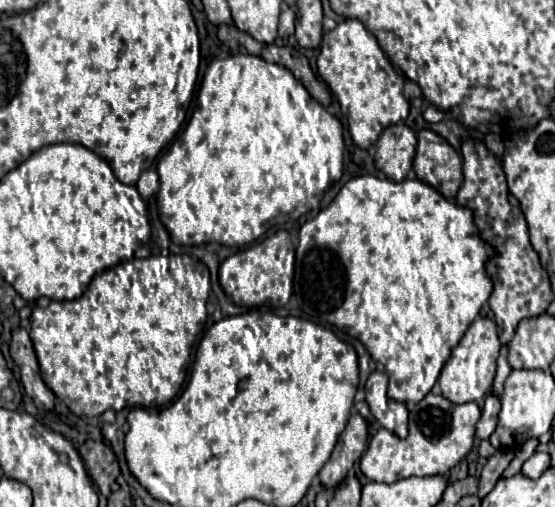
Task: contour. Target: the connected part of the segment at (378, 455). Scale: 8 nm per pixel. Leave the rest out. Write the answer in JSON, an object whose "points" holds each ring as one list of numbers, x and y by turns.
{"points":[[426,394,410,412,410,432,406,438,398,438,390,430,380,428,370,444,366,454,360,460,360,470,368,480,374,482,396,482,410,476,436,476,446,474,454,468,474,444,474,428,480,420,480,408,474,402,452,404,444,396]]}

